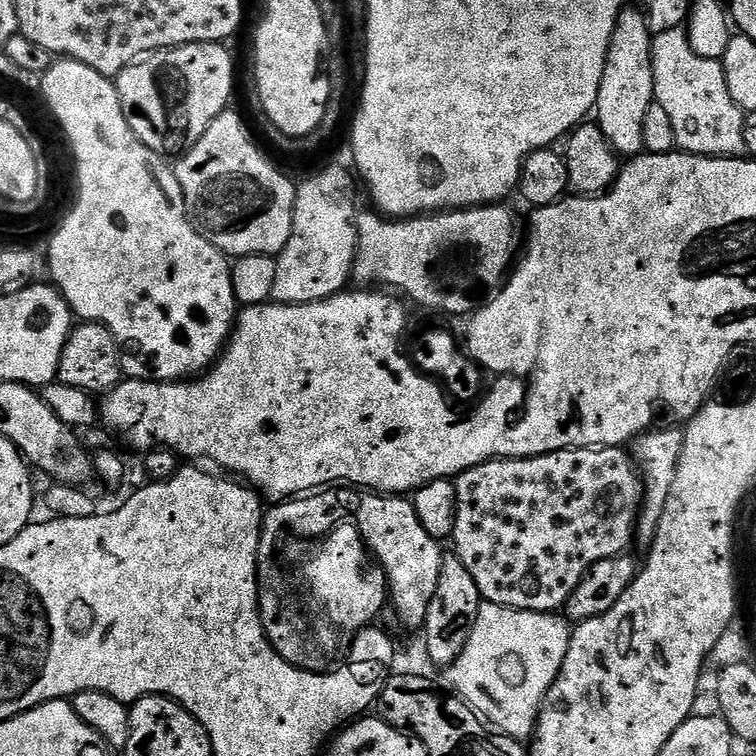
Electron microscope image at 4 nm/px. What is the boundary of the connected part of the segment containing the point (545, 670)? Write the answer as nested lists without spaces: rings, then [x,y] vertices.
[[[481,603],[462,652],[452,664],[447,665],[448,684],[456,691],[453,693],[493,729],[496,727],[497,733],[508,736],[511,740],[524,742],[535,733],[540,705],[560,673],[572,637],[569,621],[564,618],[559,620],[560,618],[551,612],[523,612],[517,608]]]

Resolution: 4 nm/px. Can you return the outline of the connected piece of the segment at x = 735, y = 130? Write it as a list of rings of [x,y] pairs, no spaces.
[[[683,27],[666,30],[652,38],[652,69],[654,70],[655,103],[666,110],[674,126],[676,148],[681,152],[693,152],[696,156],[723,156],[740,158],[744,151],[744,118],[745,111],[740,108],[730,94],[724,77],[724,66],[720,60],[700,57],[692,52],[688,33]]]

